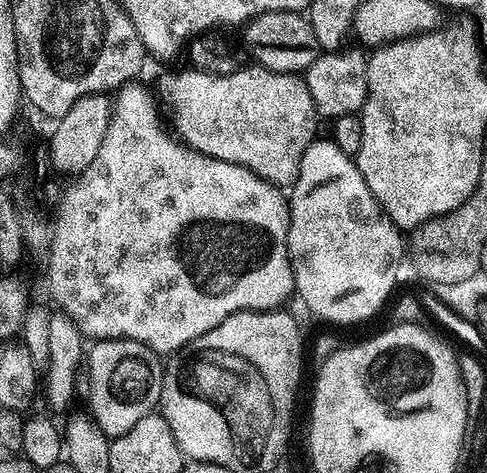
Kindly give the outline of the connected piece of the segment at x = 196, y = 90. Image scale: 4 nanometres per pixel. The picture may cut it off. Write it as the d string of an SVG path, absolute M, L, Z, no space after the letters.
M259 65L241 66L239 71L230 73L229 75L213 75L210 71L198 71L195 69L187 69L188 71L176 71L173 75L164 75L160 79L160 91L158 95L161 100L172 110L172 123L175 134L179 136L183 142L189 147L193 147L198 153L209 155L215 159L222 161L230 161L234 165L242 165L246 169L250 169L250 173L254 173L258 177L262 177L267 183L273 183L275 187L281 189L290 189L296 184L298 177L298 169L302 165L302 153L306 153L306 149L317 138L316 123L318 124L318 116L314 109L314 101L310 97L310 89L306 85L306 81L299 74L291 71L271 71Z

